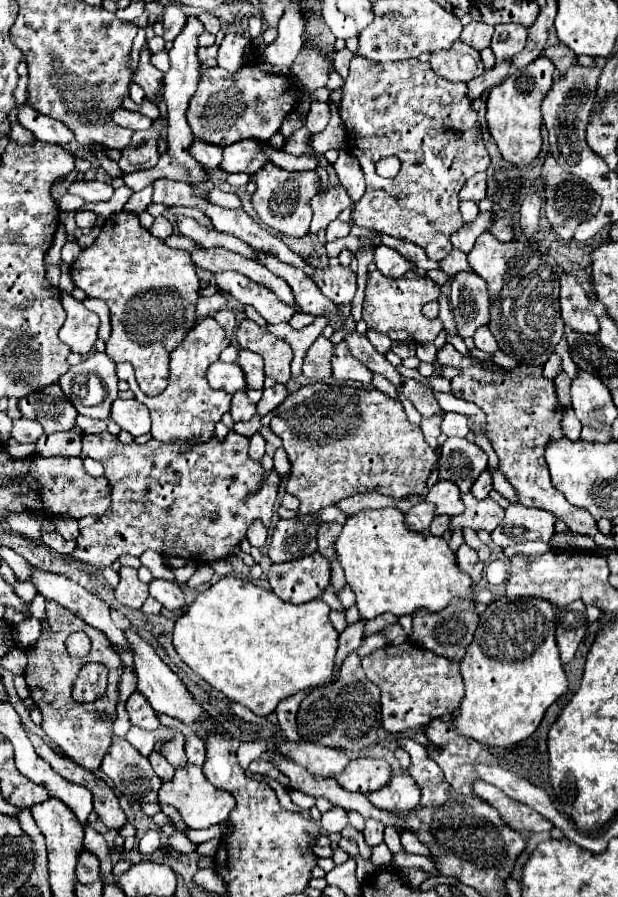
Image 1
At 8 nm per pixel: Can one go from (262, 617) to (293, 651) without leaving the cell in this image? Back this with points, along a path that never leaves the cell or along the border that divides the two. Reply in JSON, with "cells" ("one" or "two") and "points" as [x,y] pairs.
{"cells":"one","points":[[279,638]]}

